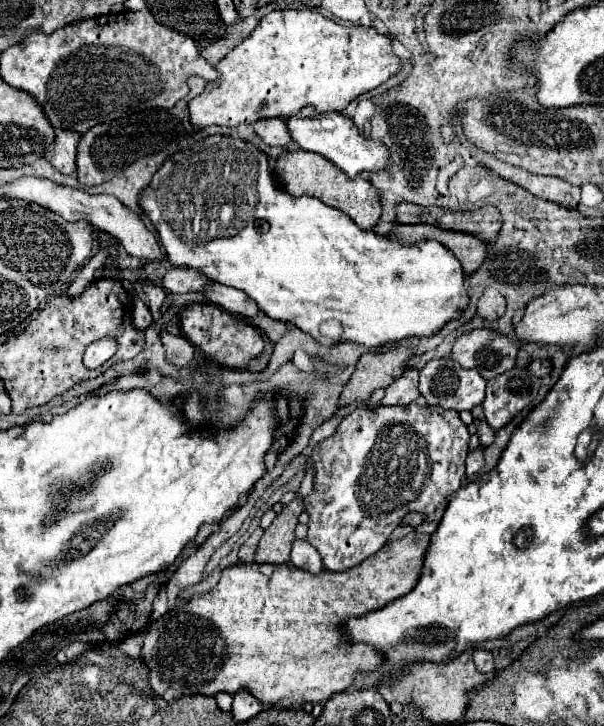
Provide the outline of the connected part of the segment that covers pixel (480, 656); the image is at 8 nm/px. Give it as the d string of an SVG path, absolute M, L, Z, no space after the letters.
M476 650L474 652L474 662L476 662L476 668L484 674L490 674L494 670L494 656L488 650Z

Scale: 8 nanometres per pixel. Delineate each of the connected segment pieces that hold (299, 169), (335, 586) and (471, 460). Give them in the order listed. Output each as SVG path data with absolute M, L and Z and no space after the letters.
M296 150L296 152L284 152L274 166L274 174L280 182L280 186L290 192L292 196L300 196L302 192L310 192L314 196L318 196L324 204L334 206L338 210L342 210L346 216L350 216L362 230L372 230L382 214L382 204L380 204L380 194L378 188L366 178L366 176L346 176L344 172L340 172L340 168L336 164L332 164L330 160L326 160L320 154L314 152L306 152L306 150Z
M412 532L400 540L388 542L386 548L380 548L374 556L344 572L322 570L320 574L310 574L292 564L274 566L256 562L228 568L222 572L222 578L212 592L194 596L188 604L166 612L146 632L142 660L150 670L154 692L170 702L186 694L234 694L242 686L250 688L252 696L262 704L276 704L284 699L290 699L294 706L298 702L326 702L340 690L350 688L360 674L378 672L378 668L382 668L384 654L370 644L350 642L344 634L346 620L380 610L388 602L408 594L420 578L428 544L430 534L420 536Z
M478 448L478 450L474 450L474 452L470 452L468 454L468 458L466 458L466 476L470 478L480 466L484 464L484 454L482 454L482 448Z

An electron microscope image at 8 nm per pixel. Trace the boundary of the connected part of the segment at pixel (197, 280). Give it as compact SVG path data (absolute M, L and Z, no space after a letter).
M174 268L162 278L162 286L174 294L186 294L186 292L202 292L206 284L210 284L206 276L198 274L196 270L188 268Z

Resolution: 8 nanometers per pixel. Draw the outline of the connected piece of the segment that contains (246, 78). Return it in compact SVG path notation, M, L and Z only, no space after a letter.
M276 10L276 12L270 12L268 16L264 16L258 24L258 28L246 38L242 40L238 46L232 48L232 52L228 56L224 56L220 62L218 62L218 72L220 72L220 78L214 80L214 82L208 82L206 84L206 90L196 96L194 100L190 100L188 104L188 110L190 110L190 122L196 126L196 128L208 128L208 126L240 126L240 124L252 124L254 120L260 120L260 118L288 118L288 116L294 116L296 112L300 112L304 106L314 106L318 112L342 112L354 98L358 98L360 94L364 92L370 92L374 88L378 88L380 84L384 84L388 78L392 78L394 74L400 72L402 68L402 60L398 56L394 56L392 52L392 42L390 42L390 36L388 34L382 34L378 32L374 26L344 26L344 24L338 24L330 18L324 18L318 10Z

